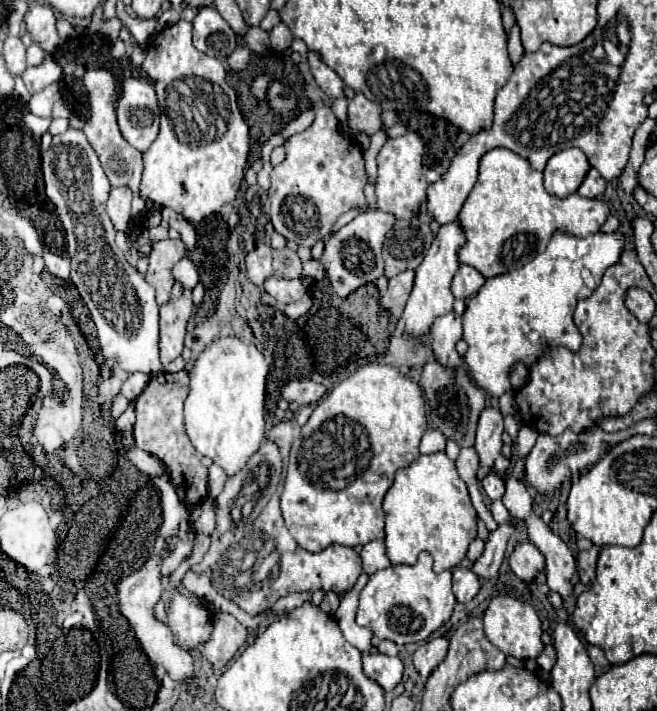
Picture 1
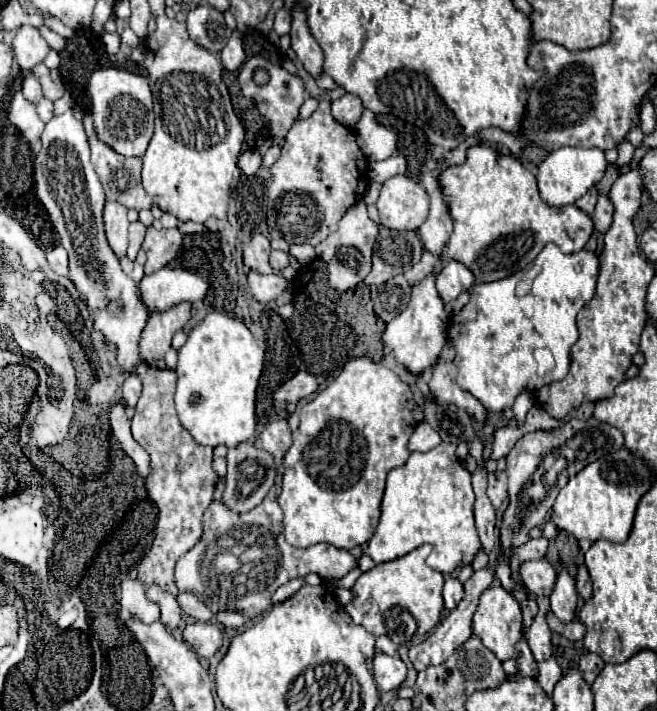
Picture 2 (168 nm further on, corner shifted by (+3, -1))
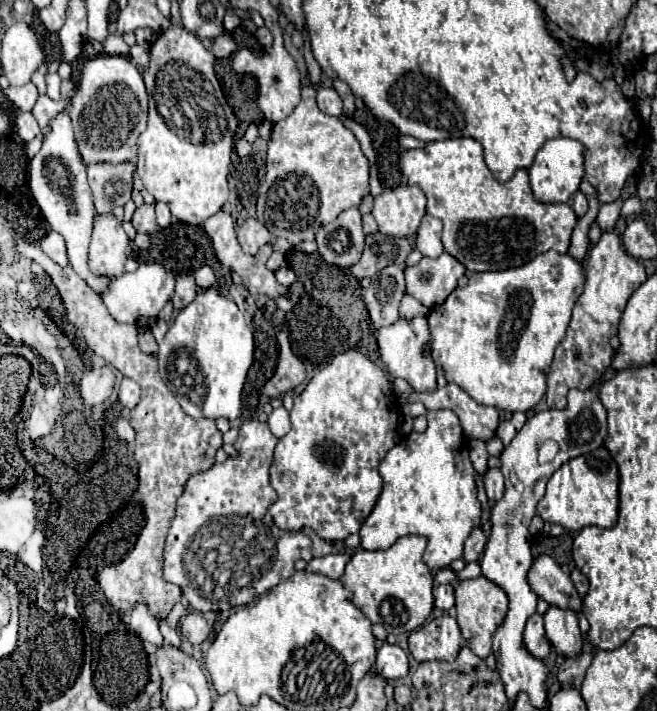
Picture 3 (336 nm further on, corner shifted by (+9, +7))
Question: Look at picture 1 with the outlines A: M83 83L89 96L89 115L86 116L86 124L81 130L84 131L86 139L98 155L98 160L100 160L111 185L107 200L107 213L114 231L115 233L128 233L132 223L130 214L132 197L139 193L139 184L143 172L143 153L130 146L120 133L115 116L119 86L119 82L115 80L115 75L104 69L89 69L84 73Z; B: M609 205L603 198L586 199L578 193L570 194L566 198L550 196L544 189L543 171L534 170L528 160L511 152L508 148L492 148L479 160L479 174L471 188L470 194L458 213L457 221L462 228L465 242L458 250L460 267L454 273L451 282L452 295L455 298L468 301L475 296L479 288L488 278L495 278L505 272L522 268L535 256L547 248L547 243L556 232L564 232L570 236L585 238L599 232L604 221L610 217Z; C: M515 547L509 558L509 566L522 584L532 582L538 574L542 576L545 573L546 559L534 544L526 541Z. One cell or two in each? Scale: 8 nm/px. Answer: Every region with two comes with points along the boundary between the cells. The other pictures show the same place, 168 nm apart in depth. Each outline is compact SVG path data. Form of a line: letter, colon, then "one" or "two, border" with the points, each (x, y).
A: two, border (111, 187), (126, 186), (133, 194)
B: two, border (460, 263), (467, 263), (475, 267), (487, 278)
C: one

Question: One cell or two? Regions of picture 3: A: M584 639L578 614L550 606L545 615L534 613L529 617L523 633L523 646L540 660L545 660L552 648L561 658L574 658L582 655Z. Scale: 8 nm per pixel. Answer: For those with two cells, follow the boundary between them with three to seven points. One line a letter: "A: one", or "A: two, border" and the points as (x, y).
A: two, border (544, 615), (543, 626), (552, 647)

